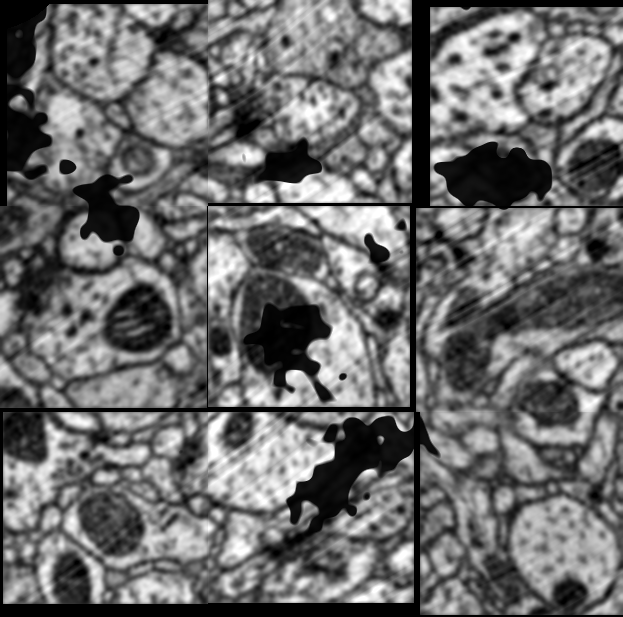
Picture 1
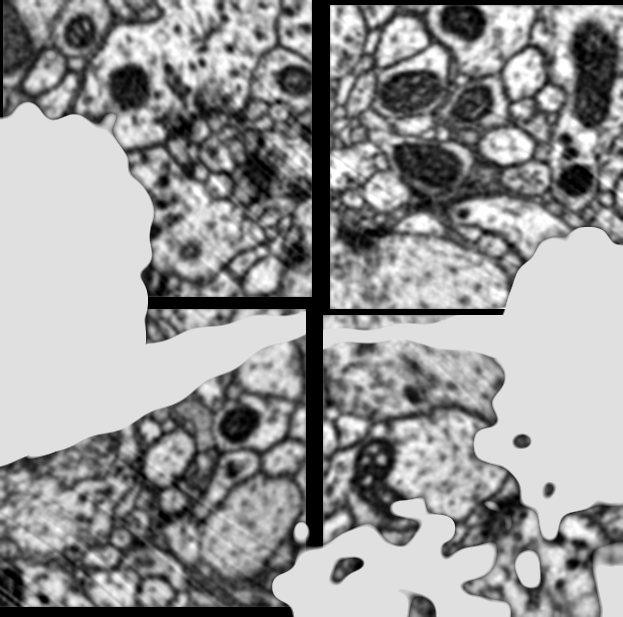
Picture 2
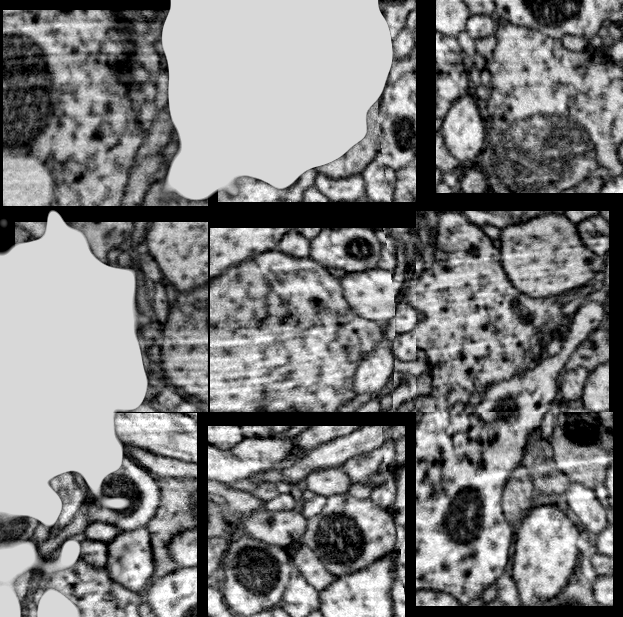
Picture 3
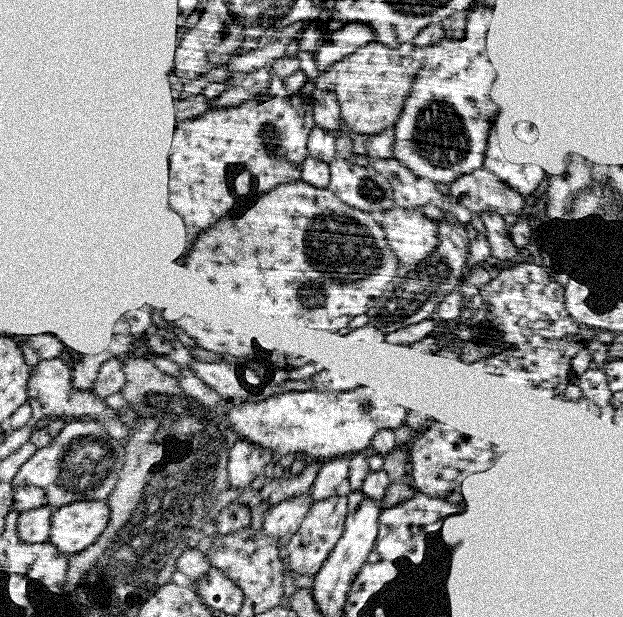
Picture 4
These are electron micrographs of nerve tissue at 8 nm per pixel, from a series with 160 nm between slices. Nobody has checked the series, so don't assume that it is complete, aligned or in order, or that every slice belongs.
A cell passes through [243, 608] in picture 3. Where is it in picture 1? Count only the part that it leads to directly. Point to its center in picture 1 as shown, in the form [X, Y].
[572, 216]

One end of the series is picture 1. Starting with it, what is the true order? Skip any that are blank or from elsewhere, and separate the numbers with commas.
1, 4, 3, 2

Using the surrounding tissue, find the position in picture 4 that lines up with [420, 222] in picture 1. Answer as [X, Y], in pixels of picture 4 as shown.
[326, 475]

